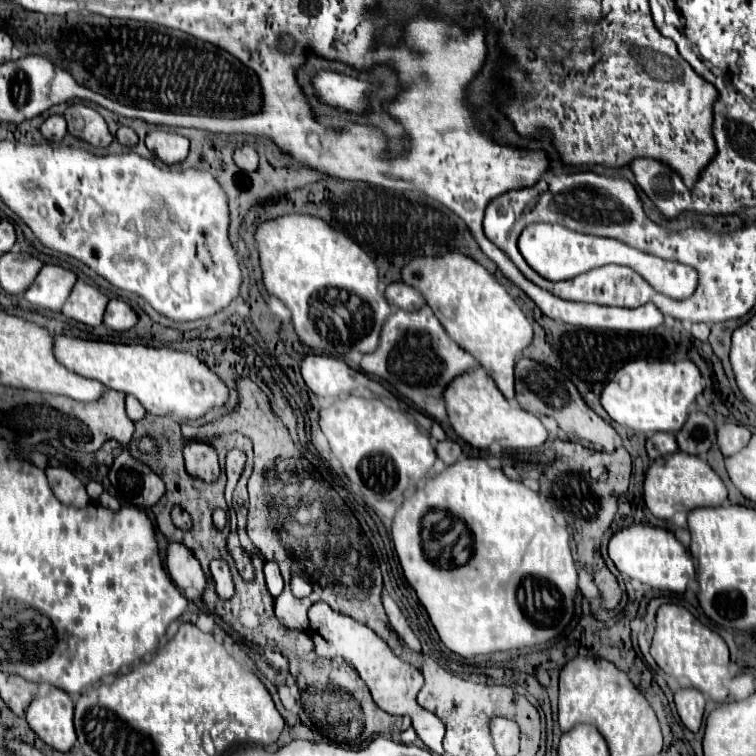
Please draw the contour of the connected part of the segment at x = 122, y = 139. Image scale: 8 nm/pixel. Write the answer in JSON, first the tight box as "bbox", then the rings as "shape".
{"bbox":[116,127,138,147],"shape":[[[120,127],[116,133],[116,141],[124,147],[134,147],[138,143],[138,135],[130,127]]]}

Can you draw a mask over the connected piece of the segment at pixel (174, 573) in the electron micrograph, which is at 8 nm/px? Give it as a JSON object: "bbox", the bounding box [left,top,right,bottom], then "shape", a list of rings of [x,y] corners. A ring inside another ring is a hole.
{"bbox":[166,543,208,595],"shape":[[[170,543],[166,565],[168,565],[170,577],[182,591],[188,587],[194,587],[198,595],[202,595],[204,589],[208,587],[208,575],[202,571],[198,559],[184,545]]]}

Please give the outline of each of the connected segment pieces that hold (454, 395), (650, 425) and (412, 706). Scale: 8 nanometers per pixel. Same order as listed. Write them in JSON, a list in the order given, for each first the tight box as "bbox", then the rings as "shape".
[{"bbox":[444,367,548,449],"shape":[[[480,367],[470,369],[450,381],[444,389],[444,403],[452,429],[472,447],[488,449],[492,443],[498,443],[506,449],[530,449],[540,447],[548,439],[548,433],[540,419],[520,409],[518,405],[506,401],[506,397],[500,393],[490,375],[484,373],[484,369]]]},{"bbox":[600,359,702,433],"shape":[[[634,359],[629,361],[616,371],[614,379],[608,381],[600,393],[600,403],[604,411],[620,425],[626,425],[634,431],[642,433],[656,433],[656,431],[666,431],[666,433],[678,433],[682,429],[690,405],[696,401],[696,397],[702,393],[702,377],[698,367],[689,359],[681,361],[668,361],[668,359]]]},{"bbox":[308,601,444,755],"shape":[[[318,601],[310,607],[310,627],[308,627],[308,635],[312,637],[314,645],[316,645],[316,653],[320,657],[342,657],[344,661],[348,661],[358,675],[364,679],[364,683],[368,685],[376,705],[390,713],[390,715],[408,715],[412,719],[412,725],[418,733],[418,737],[424,741],[424,745],[436,753],[436,755],[444,755],[444,747],[442,747],[442,739],[444,739],[444,723],[440,721],[438,715],[426,711],[424,707],[420,707],[416,703],[416,693],[422,687],[422,673],[418,673],[418,669],[410,667],[410,663],[398,659],[392,649],[382,641],[370,627],[358,623],[356,619],[336,613],[332,611],[330,605]]]}]

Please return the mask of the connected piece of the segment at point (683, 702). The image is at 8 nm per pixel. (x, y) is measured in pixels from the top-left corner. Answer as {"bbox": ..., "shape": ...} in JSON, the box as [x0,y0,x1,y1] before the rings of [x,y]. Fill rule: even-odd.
{"bbox":[674,687,704,733],"shape":[[[684,687],[674,691],[674,703],[676,703],[676,711],[682,719],[682,723],[696,733],[702,725],[702,717],[704,717],[704,695],[694,689],[694,687]]]}

